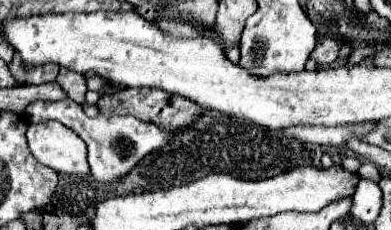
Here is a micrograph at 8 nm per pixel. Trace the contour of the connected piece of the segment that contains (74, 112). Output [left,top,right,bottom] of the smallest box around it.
[27,98,175,184]

